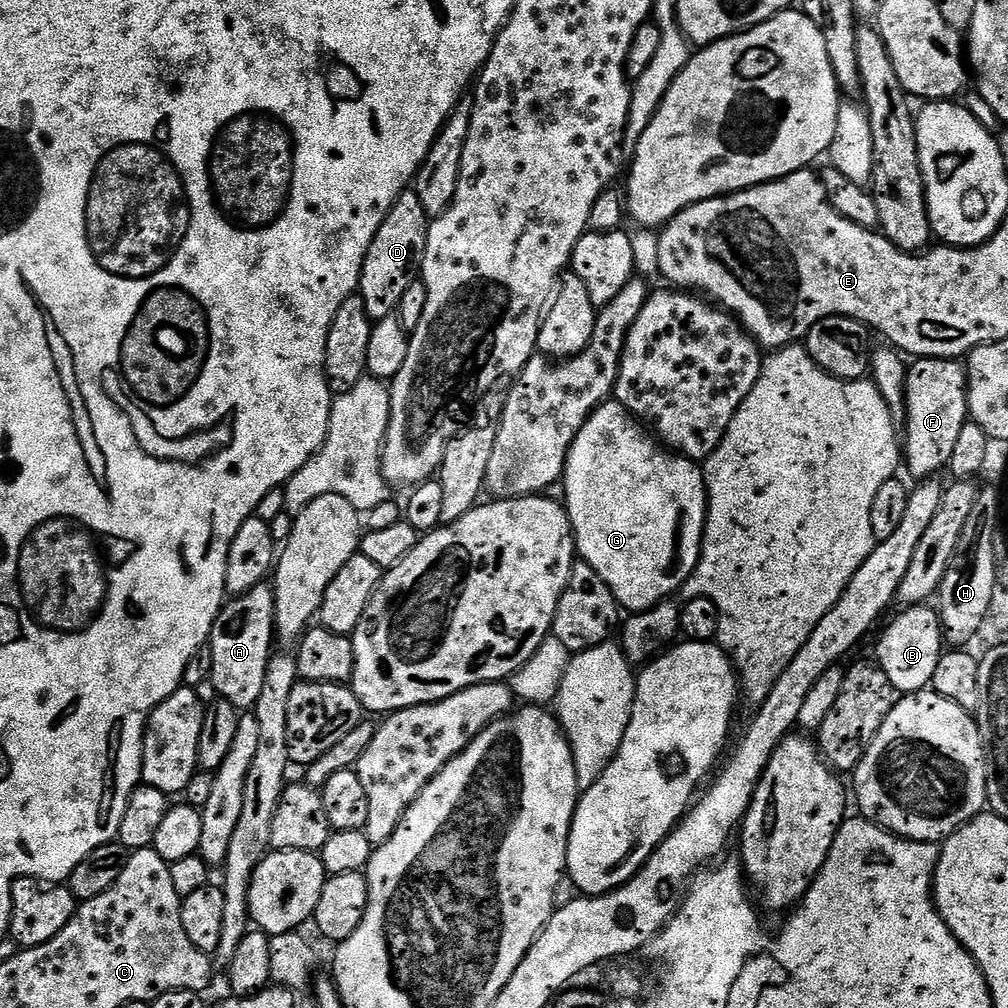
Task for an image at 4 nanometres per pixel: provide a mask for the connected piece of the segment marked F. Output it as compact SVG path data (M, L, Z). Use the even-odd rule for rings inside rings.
M916 358L908 364L904 391L908 422L902 432L902 460L916 478L932 478L944 472L954 451L954 442L964 424L969 423L968 369L959 359Z

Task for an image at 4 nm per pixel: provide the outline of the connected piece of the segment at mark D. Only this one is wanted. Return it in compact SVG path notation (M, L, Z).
M405 190L394 202L390 214L386 214L382 226L378 226L378 234L374 242L370 242L370 250L362 266L358 289L362 302L366 302L366 314L373 322L393 315L400 307L402 294L406 294L421 275L429 223L430 218L426 210L422 210L422 202L418 202L415 191Z

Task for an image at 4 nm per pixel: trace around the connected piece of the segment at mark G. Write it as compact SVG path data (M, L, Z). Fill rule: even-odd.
M609 398L590 414L586 426L578 430L578 438L574 438L574 446L570 446L568 461L564 467L564 479L566 486L566 498L563 503L568 509L568 517L572 523L572 534L576 538L576 551L579 559L583 563L589 564L594 570L598 570L598 578L612 587L612 592L616 595L616 600L620 603L621 609L635 614L645 612L656 604L663 604L677 591L683 589L696 572L696 567L700 561L700 546L704 542L704 521L708 519L708 489L704 483L704 470L697 461L689 460L686 456L681 456L667 447L661 446L645 429L639 420L632 413L627 412L615 398Z

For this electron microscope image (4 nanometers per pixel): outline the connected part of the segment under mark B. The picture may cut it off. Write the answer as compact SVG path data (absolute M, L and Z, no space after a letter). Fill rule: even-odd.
M911 605L903 609L883 632L876 654L880 668L884 669L897 693L908 695L925 691L933 680L938 662L944 652L943 628L940 615L929 605Z

